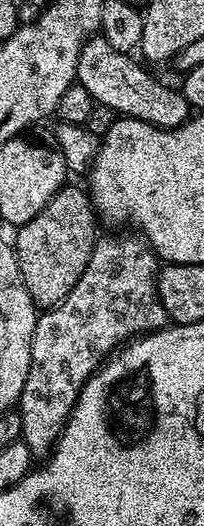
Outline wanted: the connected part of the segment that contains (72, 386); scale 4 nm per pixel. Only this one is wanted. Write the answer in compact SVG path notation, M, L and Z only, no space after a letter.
M102 235L96 241L90 261L74 289L58 305L38 315L35 330L31 334L31 366L27 370L27 382L19 401L23 422L21 439L32 450L34 457L48 457L57 447L57 440L73 414L73 407L83 386L118 348L138 336L144 336L146 332L158 332L170 323L167 310L163 308L157 293L159 257L149 247L148 240L133 235Z

